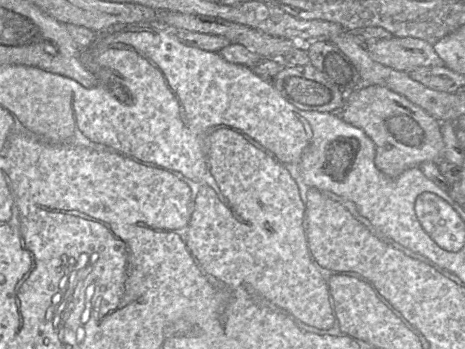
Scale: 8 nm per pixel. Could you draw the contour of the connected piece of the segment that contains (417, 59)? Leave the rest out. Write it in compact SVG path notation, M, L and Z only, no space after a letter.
M392 37L367 41L366 45L375 62L399 72L408 72L420 67L445 67L434 47L417 38Z

